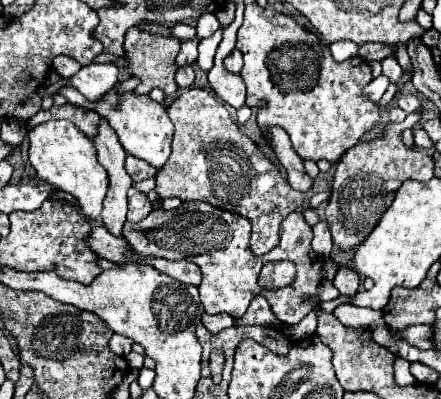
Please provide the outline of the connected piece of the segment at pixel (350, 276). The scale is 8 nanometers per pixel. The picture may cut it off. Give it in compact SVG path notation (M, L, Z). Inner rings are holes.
M339 266L337 274L335 274L335 280L333 280L333 286L335 286L341 294L351 296L351 294L357 292L359 282L361 282L361 278L359 278L359 274L357 274L355 270L351 270L351 268L347 268L347 266Z

